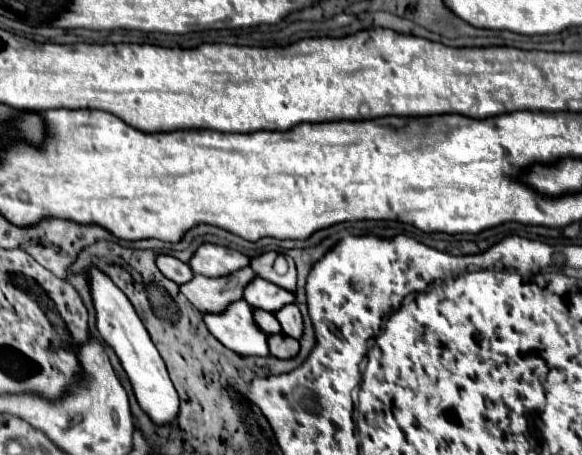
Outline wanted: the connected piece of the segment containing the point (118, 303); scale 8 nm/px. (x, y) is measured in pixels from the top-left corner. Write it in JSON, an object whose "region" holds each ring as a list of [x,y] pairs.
{"region":[[[91,266],[91,270],[87,272],[87,278],[89,278],[89,290],[91,290],[93,306],[95,306],[97,330],[101,338],[113,348],[123,370],[127,372],[127,378],[133,386],[133,394],[141,410],[151,418],[153,424],[157,426],[169,424],[171,420],[179,416],[179,396],[167,374],[163,358],[159,356],[155,344],[149,338],[149,332],[145,330],[129,298],[119,290],[119,286],[103,270],[97,270],[97,266]]]}

